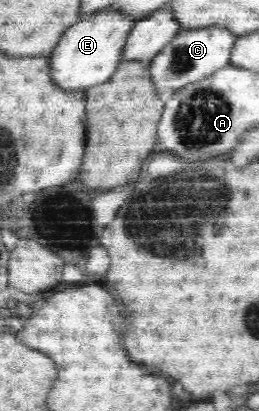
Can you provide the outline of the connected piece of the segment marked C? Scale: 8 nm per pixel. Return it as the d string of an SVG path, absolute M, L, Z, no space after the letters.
M220 26L200 29L181 29L170 43L152 59L147 70L156 92L184 88L185 85L204 80L214 72L230 65L232 47L237 35Z

